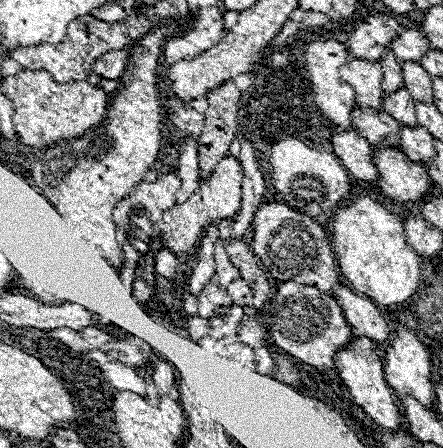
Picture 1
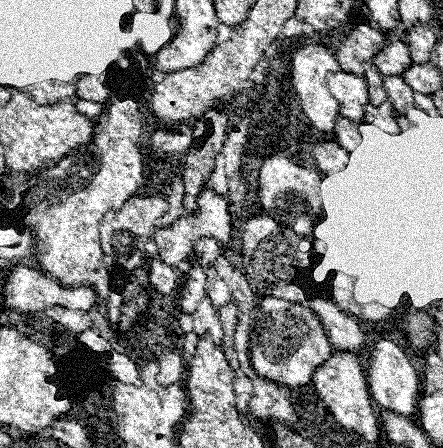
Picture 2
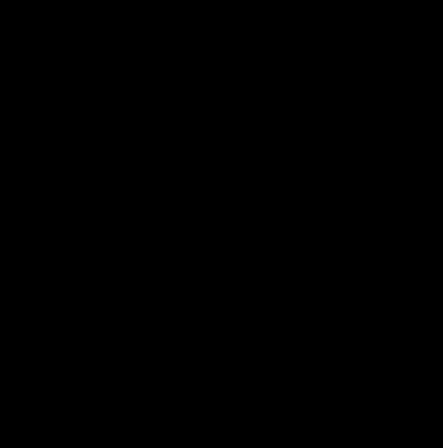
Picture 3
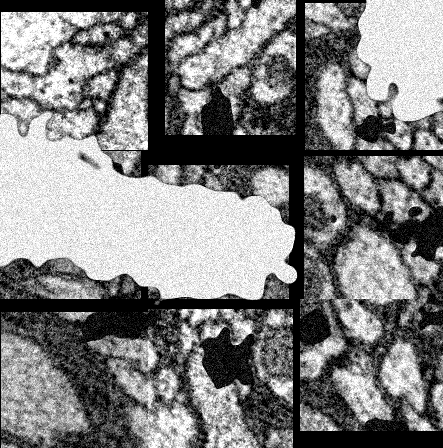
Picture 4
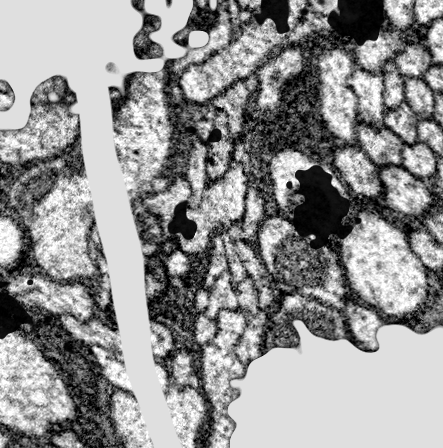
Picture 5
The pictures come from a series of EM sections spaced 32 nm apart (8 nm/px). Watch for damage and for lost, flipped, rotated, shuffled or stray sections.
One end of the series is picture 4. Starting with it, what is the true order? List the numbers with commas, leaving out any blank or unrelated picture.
4, 5, 1, 2

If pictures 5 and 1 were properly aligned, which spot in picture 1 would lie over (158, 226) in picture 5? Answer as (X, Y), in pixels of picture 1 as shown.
(148, 219)

